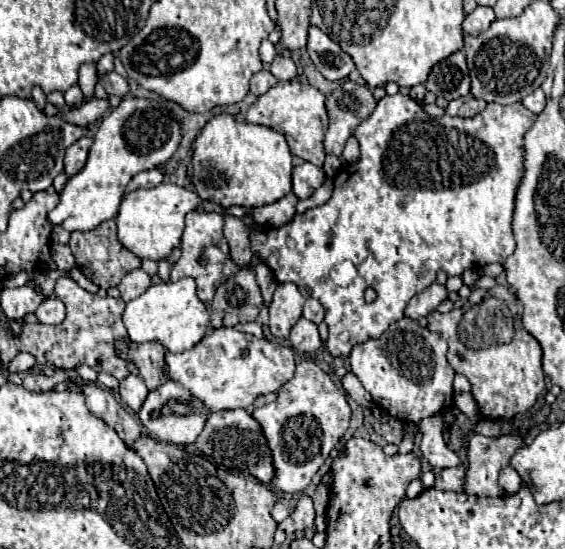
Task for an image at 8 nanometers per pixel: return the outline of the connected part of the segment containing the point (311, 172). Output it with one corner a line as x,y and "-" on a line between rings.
305,162
301,166
293,168
293,194
299,200
309,198
321,184
323,184
325,174
321,172
321,168

